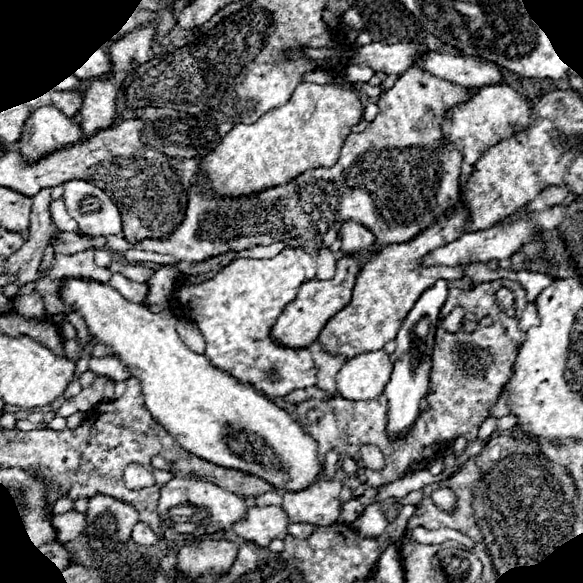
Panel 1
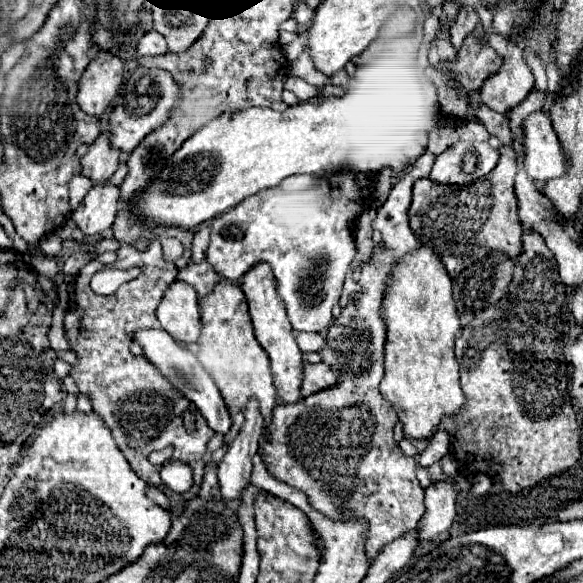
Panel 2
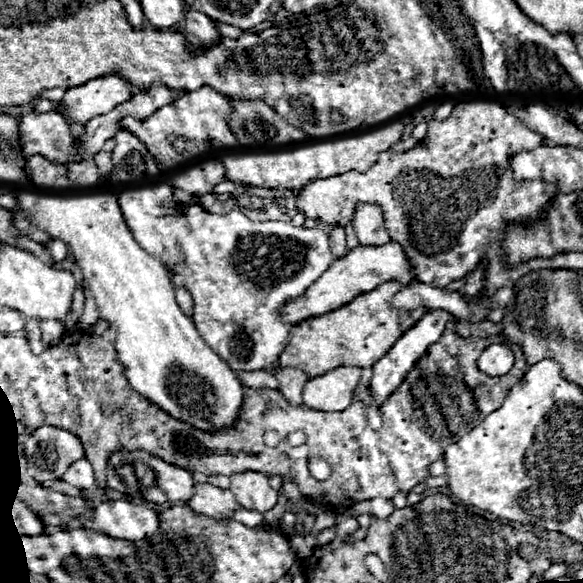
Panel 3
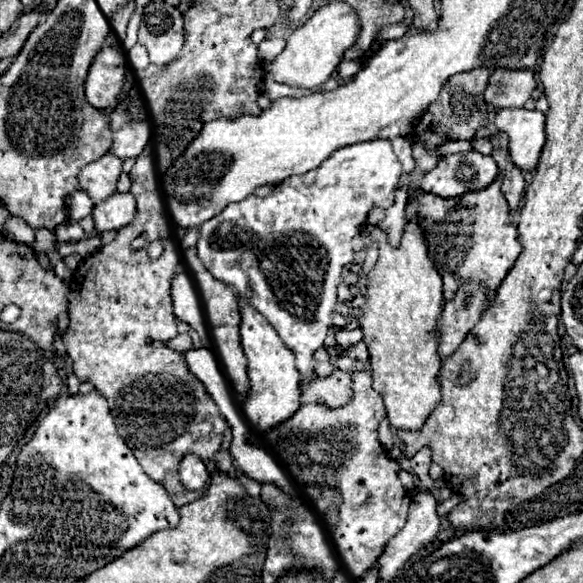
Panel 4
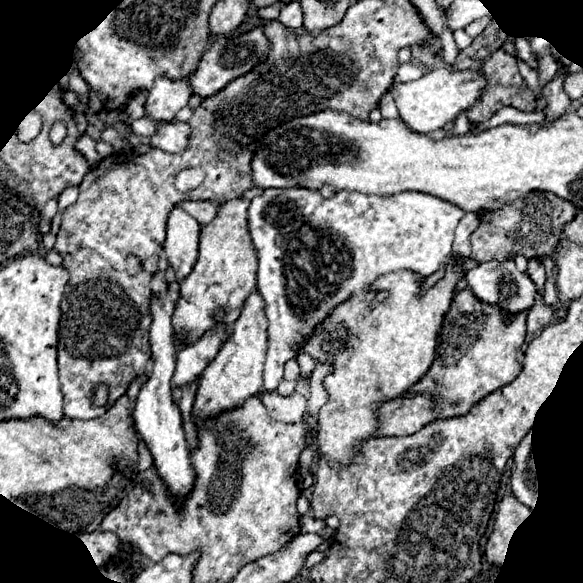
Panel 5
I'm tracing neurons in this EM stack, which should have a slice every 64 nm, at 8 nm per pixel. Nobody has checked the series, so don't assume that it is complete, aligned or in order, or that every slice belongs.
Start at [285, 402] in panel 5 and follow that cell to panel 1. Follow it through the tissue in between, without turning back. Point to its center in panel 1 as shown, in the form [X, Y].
[356, 238]

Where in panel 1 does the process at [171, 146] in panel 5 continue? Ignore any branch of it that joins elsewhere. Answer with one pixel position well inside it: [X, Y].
[318, 503]

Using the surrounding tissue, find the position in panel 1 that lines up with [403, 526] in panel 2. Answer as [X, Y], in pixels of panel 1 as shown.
[440, 79]

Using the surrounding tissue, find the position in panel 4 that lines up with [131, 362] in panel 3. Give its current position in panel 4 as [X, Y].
[229, 125]

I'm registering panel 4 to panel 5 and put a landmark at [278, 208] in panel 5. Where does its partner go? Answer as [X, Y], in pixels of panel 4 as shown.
[223, 233]

